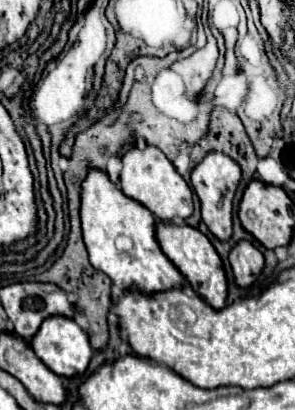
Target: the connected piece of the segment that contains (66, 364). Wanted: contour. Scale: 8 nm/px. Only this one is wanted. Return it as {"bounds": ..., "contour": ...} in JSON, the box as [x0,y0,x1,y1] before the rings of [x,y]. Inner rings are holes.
{"bounds":[31,316,93,376],"contour":[[[49,316],[43,320],[41,328],[37,330],[37,334],[31,340],[31,346],[37,354],[37,358],[55,374],[59,376],[75,376],[75,374],[83,374],[89,366],[93,348],[89,344],[87,334],[83,332],[83,328],[73,320],[73,318],[65,318],[65,316]]]}

